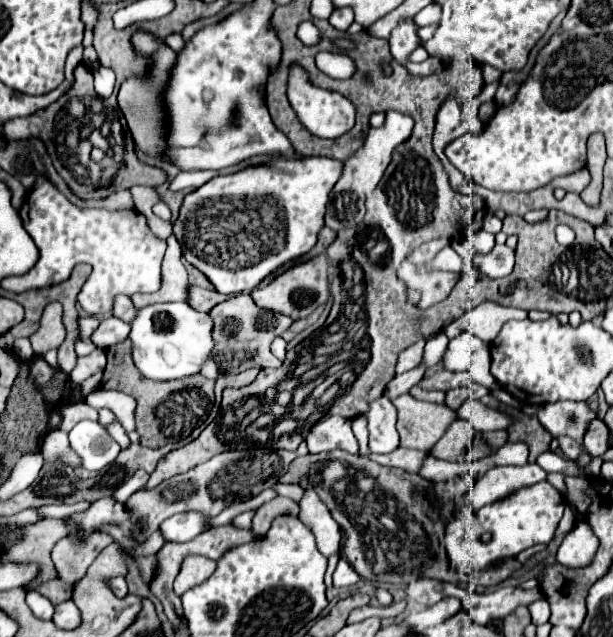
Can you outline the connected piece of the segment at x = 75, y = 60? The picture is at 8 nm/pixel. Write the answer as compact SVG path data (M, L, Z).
M78 47L78 49L72 49L72 53L68 55L68 61L66 61L66 81L64 83L70 83L72 79L72 71L74 71L74 67L78 65L78 63L82 63L82 47Z

